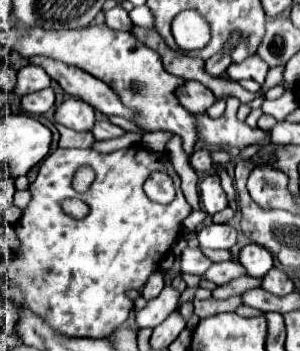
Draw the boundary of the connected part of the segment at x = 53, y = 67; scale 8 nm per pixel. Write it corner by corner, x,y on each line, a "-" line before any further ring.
45,55
31,57
31,63
43,67
61,85
61,89
65,93
69,93
71,97
83,99
93,109
97,109
105,115
121,115
121,117
127,117
127,119
135,117
135,111
123,107
123,103
117,99
113,89
107,87
107,83
103,83
101,79
85,73
83,69
61,63
61,61
55,61
55,59
49,59

